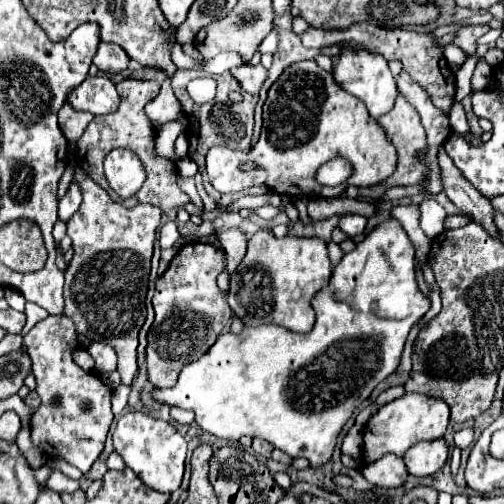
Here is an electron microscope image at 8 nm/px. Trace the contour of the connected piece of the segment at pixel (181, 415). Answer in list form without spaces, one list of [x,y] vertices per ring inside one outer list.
[[[175,406],[171,407],[170,415],[173,420],[182,425],[191,424],[195,418],[195,414],[192,410],[186,411]]]

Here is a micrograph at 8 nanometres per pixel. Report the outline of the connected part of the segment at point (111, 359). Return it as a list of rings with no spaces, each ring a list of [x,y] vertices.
[[[93,343],[89,347],[91,357],[95,359],[95,369],[99,373],[111,373],[117,367],[117,355],[113,353],[113,349],[105,343]]]

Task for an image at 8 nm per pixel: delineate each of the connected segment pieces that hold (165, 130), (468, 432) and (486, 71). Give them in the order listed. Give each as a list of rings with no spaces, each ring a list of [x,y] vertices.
[[[171,121],[171,127],[167,127],[167,123],[161,125],[157,131],[157,155],[167,157],[173,163],[177,163],[177,157],[173,153],[173,143],[183,131],[185,131],[185,127],[181,127],[179,121]]]
[[[467,427],[467,429],[461,429],[455,433],[455,445],[459,449],[467,449],[475,439],[475,429],[473,427]]]
[[[482,58],[476,65],[471,78],[471,88],[480,89],[488,85],[492,77],[492,67]]]

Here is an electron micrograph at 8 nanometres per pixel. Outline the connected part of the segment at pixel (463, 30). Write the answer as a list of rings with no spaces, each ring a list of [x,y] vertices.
[[[461,25],[455,31],[455,45],[459,45],[459,49],[463,51],[469,51],[469,55],[475,55],[477,39],[487,31],[489,31],[487,25]]]

